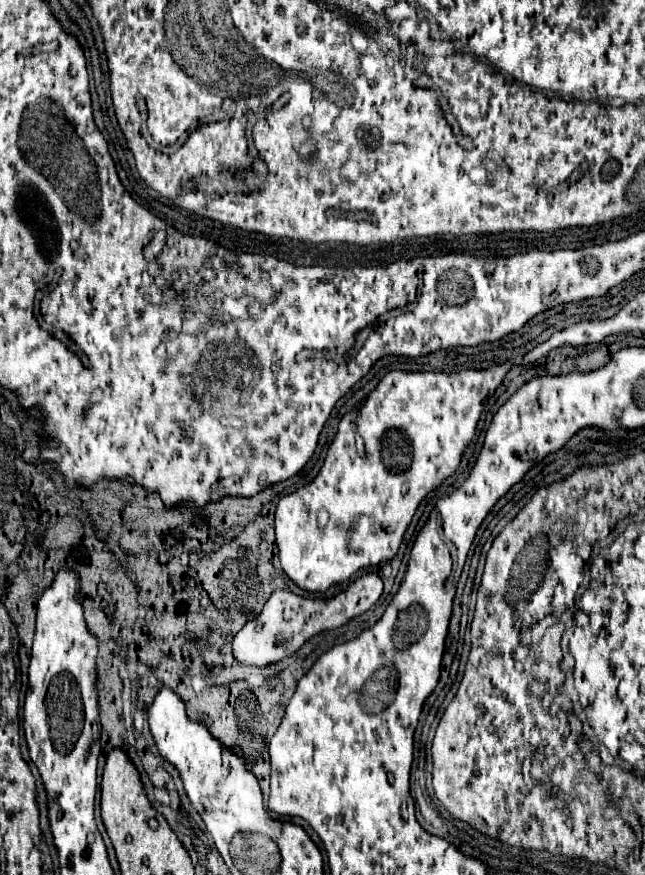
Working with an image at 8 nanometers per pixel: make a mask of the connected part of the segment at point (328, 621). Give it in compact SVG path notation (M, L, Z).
M366 574L358 580L354 580L344 592L340 592L338 596L334 596L332 600L312 600L312 598L302 598L292 594L290 590L274 590L272 596L268 598L264 610L252 618L232 640L232 654L234 660L242 666L266 666L266 664L274 664L280 662L288 656L292 656L296 650L300 650L300 646L314 634L318 634L320 630L334 630L340 628L342 624L346 624L348 620L352 620L354 616L364 614L370 606L374 606L378 602L378 598L382 596L382 580L376 574Z

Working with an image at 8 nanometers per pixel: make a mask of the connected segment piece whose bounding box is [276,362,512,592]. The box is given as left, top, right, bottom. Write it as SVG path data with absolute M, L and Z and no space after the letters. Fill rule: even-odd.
M504 362L504 364L498 364L498 366L492 366L492 368L486 368L486 370L462 370L462 372L456 372L456 374L446 374L446 372L400 372L400 370L392 370L388 372L380 384L372 390L372 394L366 398L364 406L360 406L358 414L352 414L348 412L342 420L340 420L340 426L338 426L338 432L336 432L336 438L332 440L330 448L328 448L328 456L324 460L324 466L320 468L318 476L312 480L312 484L304 486L302 490L296 490L288 496L284 496L280 502L278 502L278 508L276 508L276 544L278 544L278 552L280 552L280 562L282 562L282 570L288 574L288 578L302 590L306 592L326 592L330 586L334 584L340 584L340 582L346 582L354 572L358 572L360 568L368 568L368 566L378 566L380 562L386 562L390 558L394 558L394 554L398 552L398 546L402 542L402 534L406 532L420 500L432 490L436 488L438 484L442 484L448 476L452 476L460 464L460 458L462 458L462 452L464 448L472 442L474 438L474 432L476 432L476 424L478 424L478 418L482 414L482 408L484 408L484 402L490 394L494 394L494 390L500 386L502 378L506 376L506 372L512 368L512 362ZM396 448L400 448L400 454L408 454L410 456L410 464L402 470L402 472L390 472L390 460L396 462ZM320 510L326 510L328 512L328 518L326 518L326 524L320 526L318 522L318 516L320 516Z

